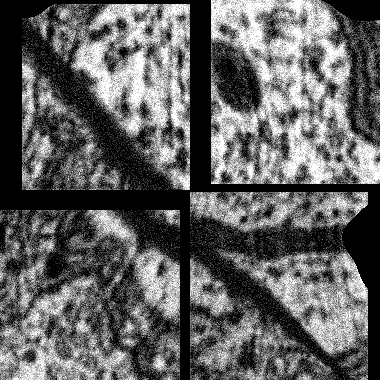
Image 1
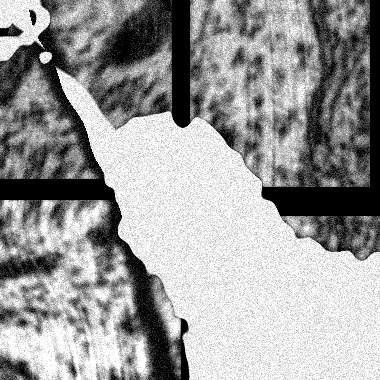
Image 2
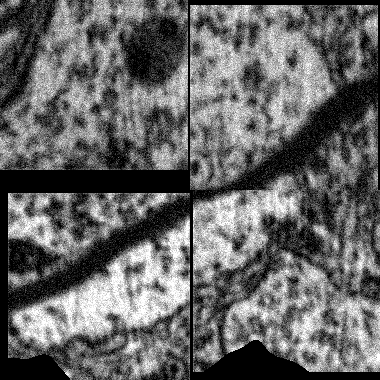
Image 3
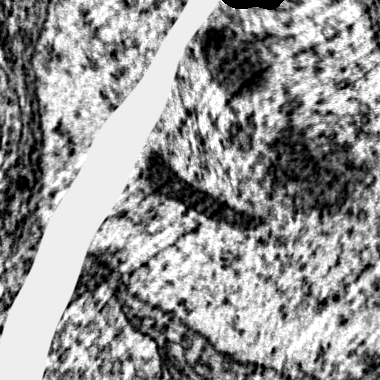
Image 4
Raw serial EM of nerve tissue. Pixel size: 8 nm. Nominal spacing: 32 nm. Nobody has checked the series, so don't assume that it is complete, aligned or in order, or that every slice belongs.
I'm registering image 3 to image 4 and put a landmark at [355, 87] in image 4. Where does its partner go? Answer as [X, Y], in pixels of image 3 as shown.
[61, 77]

